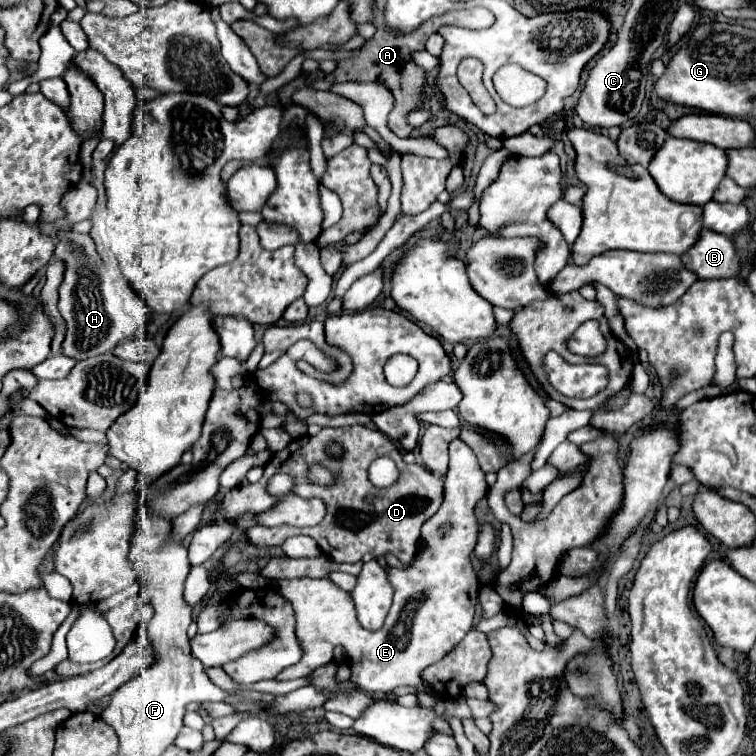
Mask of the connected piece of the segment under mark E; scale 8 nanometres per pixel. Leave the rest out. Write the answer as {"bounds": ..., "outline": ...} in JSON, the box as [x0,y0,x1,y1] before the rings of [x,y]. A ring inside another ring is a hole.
{"bounds":[275,439,485,709],"outline":[[[453,439],[449,445],[449,471],[445,475],[445,499],[429,521],[423,523],[421,537],[429,549],[419,553],[411,569],[391,569],[389,581],[395,587],[391,611],[379,631],[367,631],[357,623],[353,599],[349,593],[341,593],[341,587],[331,579],[291,579],[277,581],[275,589],[291,601],[297,619],[297,641],[303,657],[299,663],[283,669],[277,681],[299,679],[311,673],[311,655],[315,661],[325,663],[325,645],[343,645],[347,661],[353,667],[351,681],[367,693],[389,693],[397,687],[415,687],[419,705],[429,709],[437,705],[439,695],[429,687],[421,673],[425,667],[441,659],[453,649],[465,633],[473,627],[473,615],[477,605],[479,581],[469,561],[469,555],[477,543],[477,519],[475,505],[485,497],[485,473],[477,463],[471,447],[463,439]],[[443,525],[449,525],[445,537],[439,533]]]}

